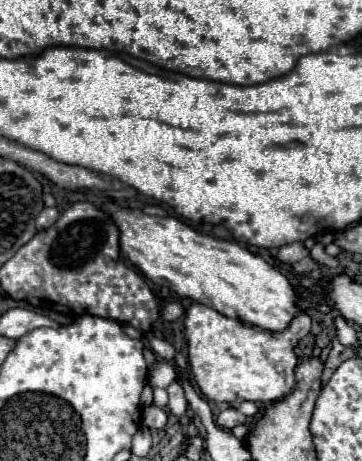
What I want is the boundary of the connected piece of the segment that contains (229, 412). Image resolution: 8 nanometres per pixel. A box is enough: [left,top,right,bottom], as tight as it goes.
[217,406,247,430]

